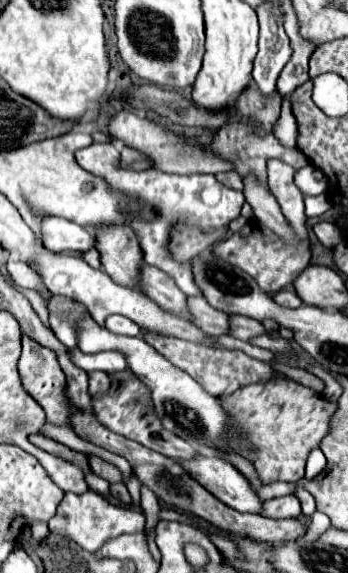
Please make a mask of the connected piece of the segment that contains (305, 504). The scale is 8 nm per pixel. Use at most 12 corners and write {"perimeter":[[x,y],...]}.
{"perimeter":[[296,488],[294,496],[300,500],[302,513],[311,516],[317,510],[314,496]]}

